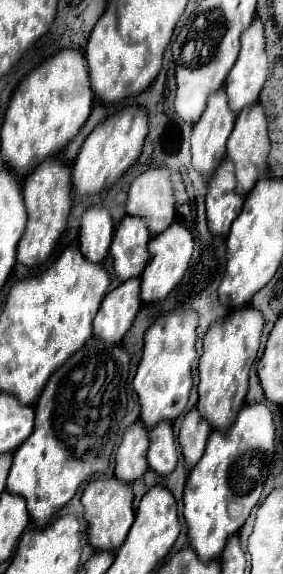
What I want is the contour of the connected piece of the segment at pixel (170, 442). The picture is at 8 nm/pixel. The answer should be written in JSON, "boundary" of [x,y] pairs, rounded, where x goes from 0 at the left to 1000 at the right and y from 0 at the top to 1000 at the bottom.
{"boundary":[[[597,735],[555,739],[541,749],[527,749],[527,815],[548,819],[569,829],[590,829],[625,812],[625,774],[611,760],[611,746]]]}

